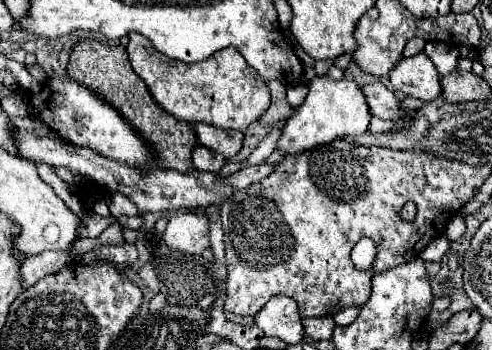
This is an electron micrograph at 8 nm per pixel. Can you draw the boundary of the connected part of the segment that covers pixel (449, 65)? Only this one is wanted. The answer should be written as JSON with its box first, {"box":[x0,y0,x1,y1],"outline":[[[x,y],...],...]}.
{"box":[425,43,459,75],"outline":[[[427,43],[425,45],[425,53],[435,63],[437,71],[441,75],[447,75],[447,73],[451,73],[457,67],[459,49],[455,45],[449,45],[449,43]]]}

